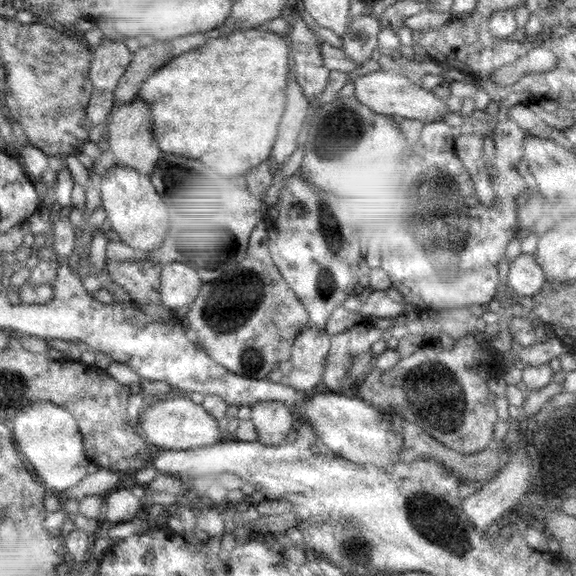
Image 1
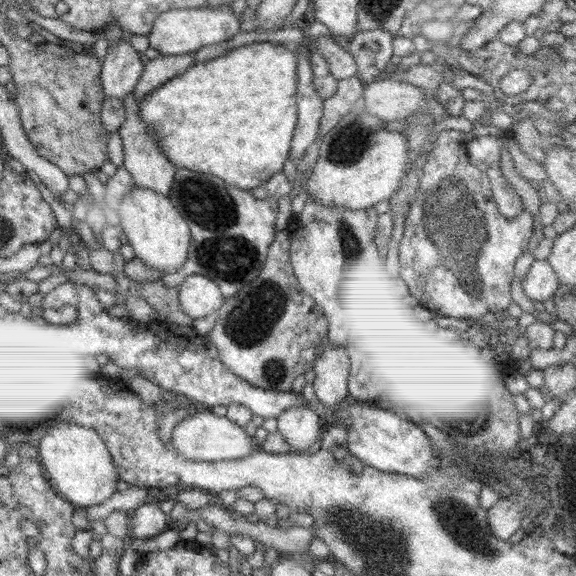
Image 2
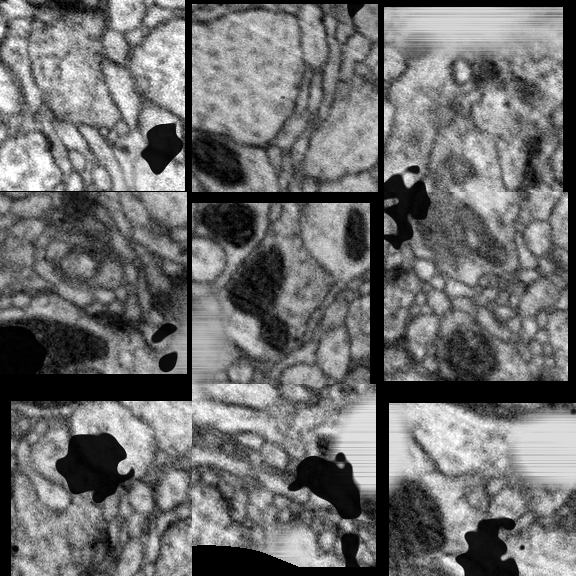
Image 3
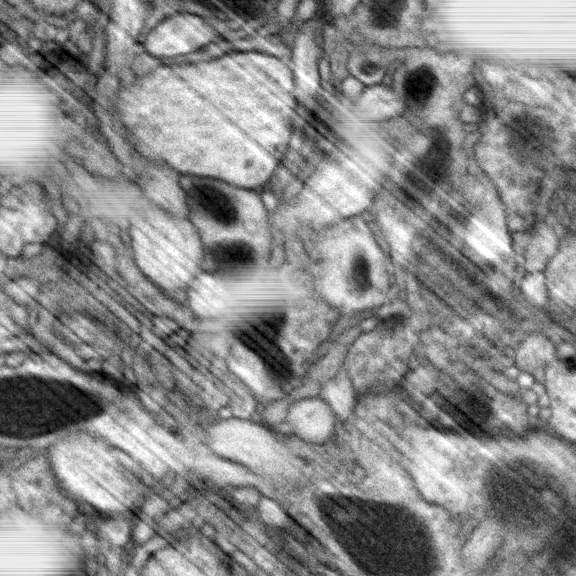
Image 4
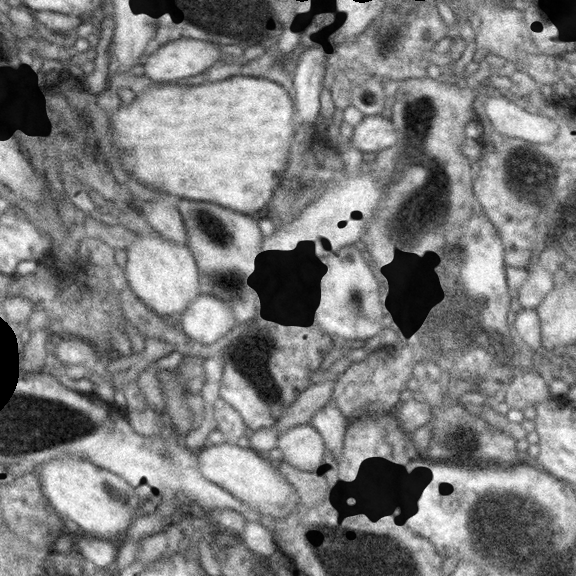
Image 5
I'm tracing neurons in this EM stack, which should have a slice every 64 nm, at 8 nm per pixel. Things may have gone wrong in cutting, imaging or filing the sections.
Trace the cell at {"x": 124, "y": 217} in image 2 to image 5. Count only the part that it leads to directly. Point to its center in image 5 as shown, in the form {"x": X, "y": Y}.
{"x": 162, "y": 276}

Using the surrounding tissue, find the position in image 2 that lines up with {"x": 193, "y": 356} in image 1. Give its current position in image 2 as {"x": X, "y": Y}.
{"x": 213, "y": 369}

